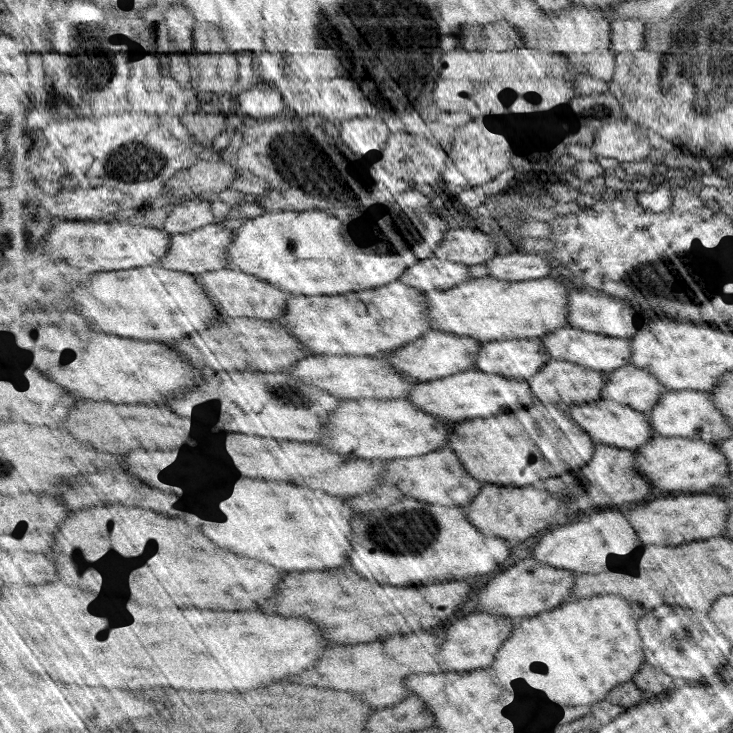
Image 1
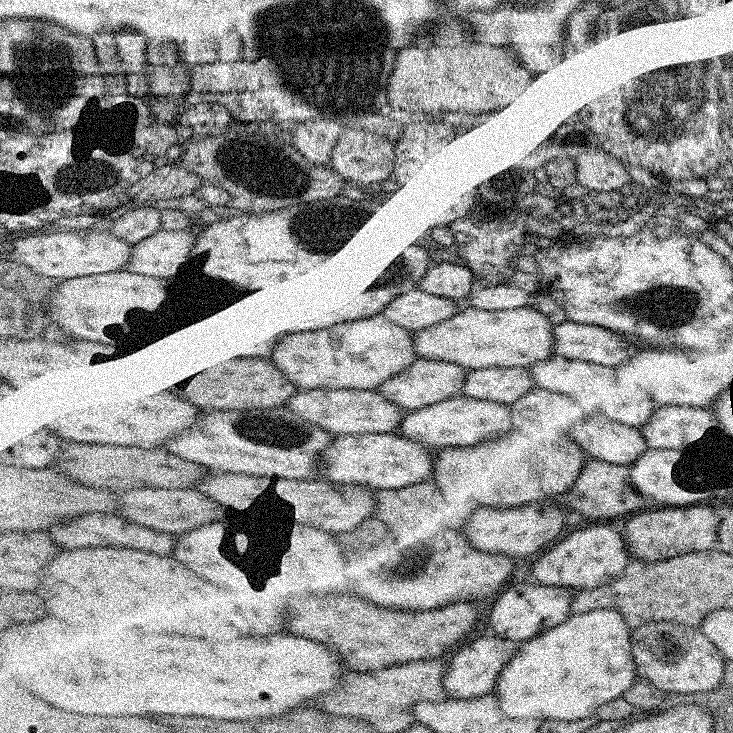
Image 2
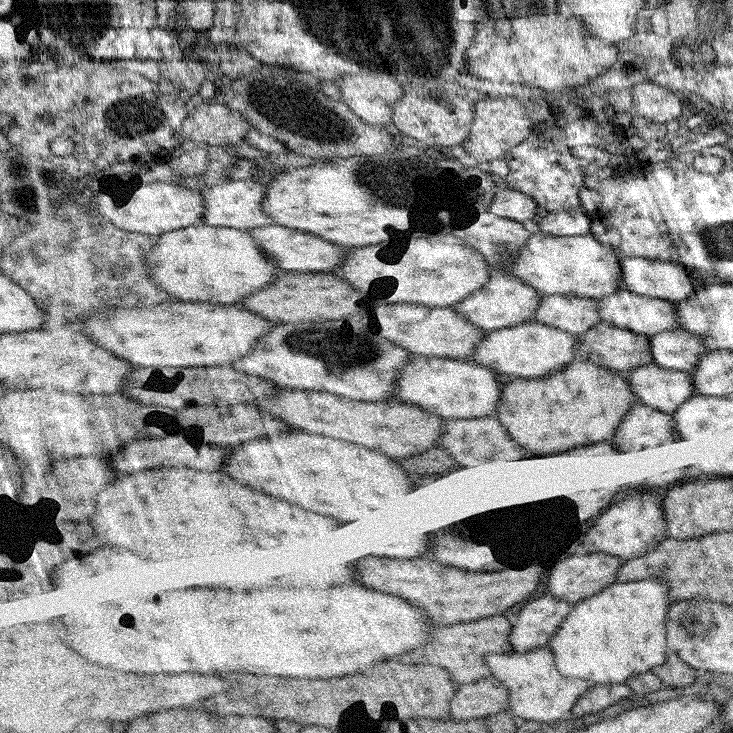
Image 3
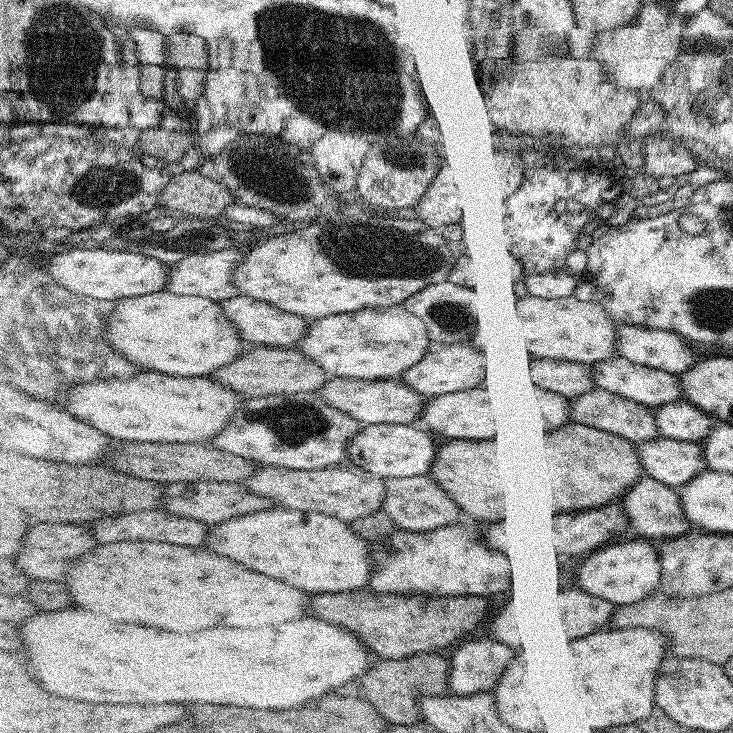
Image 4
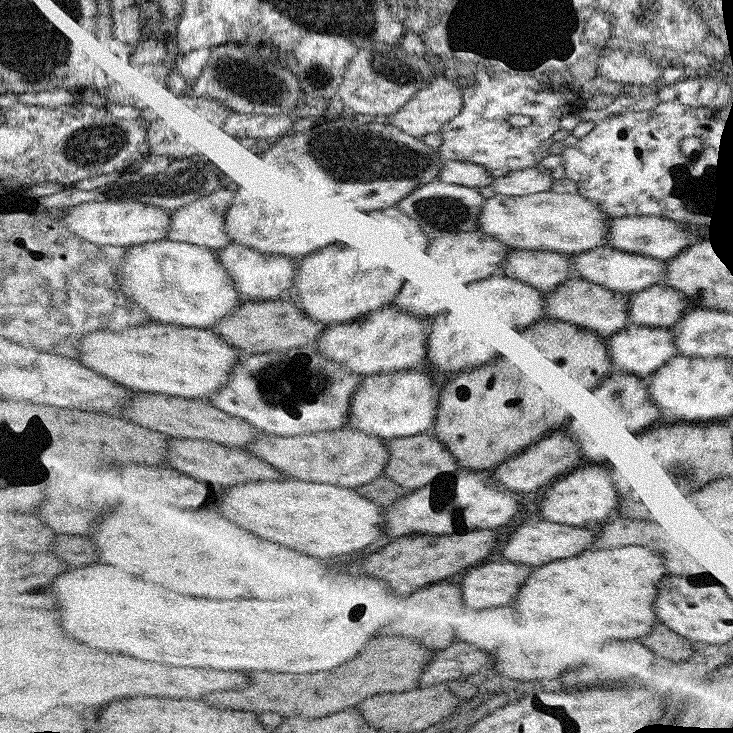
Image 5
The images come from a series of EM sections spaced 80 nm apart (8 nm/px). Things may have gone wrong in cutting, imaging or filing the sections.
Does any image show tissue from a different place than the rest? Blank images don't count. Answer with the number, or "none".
none

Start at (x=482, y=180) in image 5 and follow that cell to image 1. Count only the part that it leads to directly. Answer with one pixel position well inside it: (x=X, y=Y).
(x=471, y=248)

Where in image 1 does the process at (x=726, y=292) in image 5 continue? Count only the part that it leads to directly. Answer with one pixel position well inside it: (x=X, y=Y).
(x=684, y=356)

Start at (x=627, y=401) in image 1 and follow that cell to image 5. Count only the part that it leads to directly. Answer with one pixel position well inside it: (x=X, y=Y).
(x=663, y=307)

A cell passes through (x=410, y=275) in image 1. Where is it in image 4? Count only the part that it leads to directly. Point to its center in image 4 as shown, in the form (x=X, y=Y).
(x=454, y=313)

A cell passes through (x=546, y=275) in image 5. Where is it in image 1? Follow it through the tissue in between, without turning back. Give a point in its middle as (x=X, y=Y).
(x=521, y=359)

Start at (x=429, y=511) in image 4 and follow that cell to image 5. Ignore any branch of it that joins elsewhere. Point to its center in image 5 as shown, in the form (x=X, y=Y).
(x=416, y=464)

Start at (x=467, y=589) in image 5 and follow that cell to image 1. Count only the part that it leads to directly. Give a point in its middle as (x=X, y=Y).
(x=471, y=645)

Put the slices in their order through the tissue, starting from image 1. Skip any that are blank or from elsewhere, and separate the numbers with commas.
1, 2, 3, 4, 5

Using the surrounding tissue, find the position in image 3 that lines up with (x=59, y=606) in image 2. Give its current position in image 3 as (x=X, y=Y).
(x=100, y=535)

